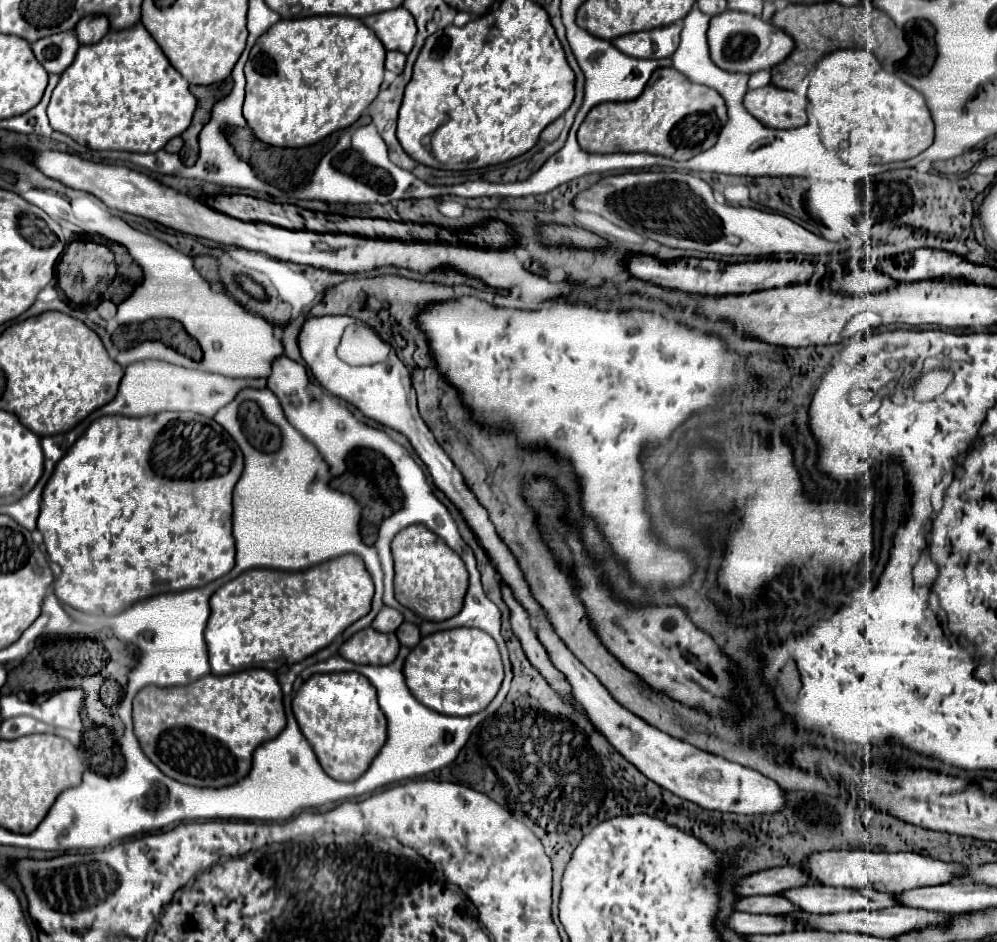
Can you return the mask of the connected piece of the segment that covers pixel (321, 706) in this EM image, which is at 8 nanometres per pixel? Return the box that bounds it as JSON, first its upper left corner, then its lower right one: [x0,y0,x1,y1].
[293,672,387,780]

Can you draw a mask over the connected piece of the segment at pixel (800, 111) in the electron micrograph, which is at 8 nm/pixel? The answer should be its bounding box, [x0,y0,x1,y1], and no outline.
[743,84,807,128]

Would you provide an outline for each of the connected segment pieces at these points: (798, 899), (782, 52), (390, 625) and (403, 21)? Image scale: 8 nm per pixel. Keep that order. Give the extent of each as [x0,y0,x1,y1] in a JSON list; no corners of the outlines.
[[781,884,897,914],[707,10,793,74],[373,606,403,632],[363,6,417,54]]

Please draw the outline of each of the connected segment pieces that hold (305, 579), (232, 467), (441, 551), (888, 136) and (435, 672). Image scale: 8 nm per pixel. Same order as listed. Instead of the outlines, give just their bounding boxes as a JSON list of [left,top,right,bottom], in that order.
[[205,554,373,674],[37,412,243,614],[391,524,467,620],[807,48,933,166],[403,628,503,716]]

